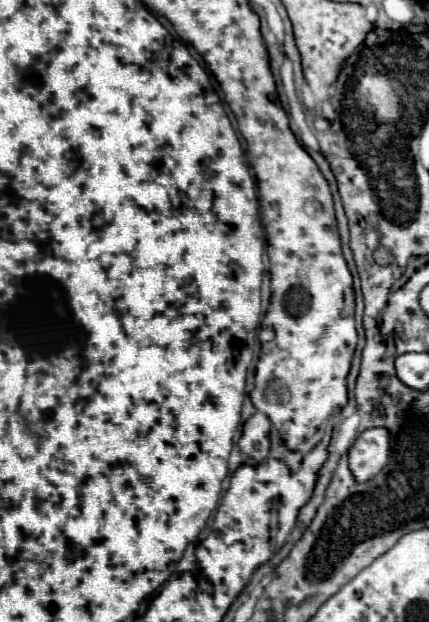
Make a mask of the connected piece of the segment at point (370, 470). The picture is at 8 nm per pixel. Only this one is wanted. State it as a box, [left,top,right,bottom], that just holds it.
[348,427,390,481]

